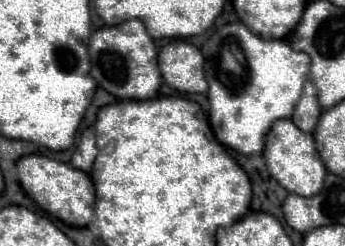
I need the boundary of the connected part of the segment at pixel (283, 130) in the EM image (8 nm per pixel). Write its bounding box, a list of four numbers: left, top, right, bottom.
[263,120,327,196]

